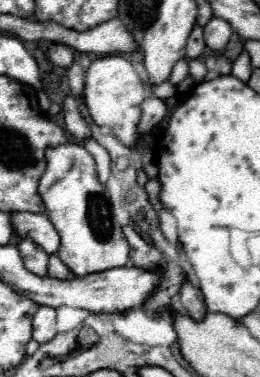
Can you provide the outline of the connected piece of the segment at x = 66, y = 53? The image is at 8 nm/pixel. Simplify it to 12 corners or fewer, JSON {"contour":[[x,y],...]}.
{"contour":[[52,45],[48,57],[54,65],[68,69],[74,51],[68,45]]}

